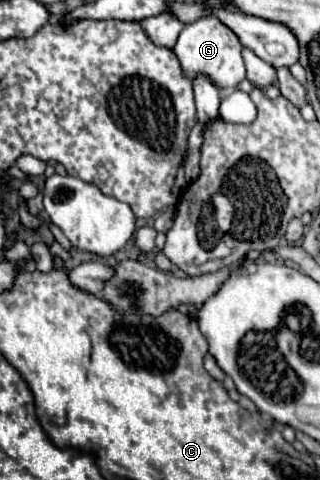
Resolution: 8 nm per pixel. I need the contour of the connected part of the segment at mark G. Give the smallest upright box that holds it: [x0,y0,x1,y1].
[173,17,245,89]

